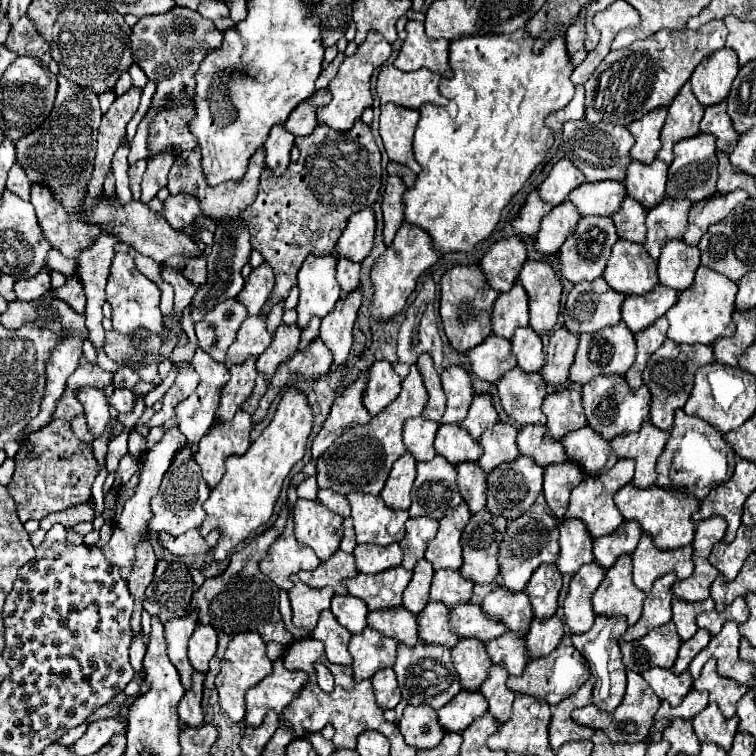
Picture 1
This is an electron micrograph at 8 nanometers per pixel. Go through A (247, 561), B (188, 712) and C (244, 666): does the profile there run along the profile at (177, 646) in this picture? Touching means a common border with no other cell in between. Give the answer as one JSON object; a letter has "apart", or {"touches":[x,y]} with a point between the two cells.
{"A":{"touches":[198,613]},"B":{"touches":[190,681]},"C":"apart"}

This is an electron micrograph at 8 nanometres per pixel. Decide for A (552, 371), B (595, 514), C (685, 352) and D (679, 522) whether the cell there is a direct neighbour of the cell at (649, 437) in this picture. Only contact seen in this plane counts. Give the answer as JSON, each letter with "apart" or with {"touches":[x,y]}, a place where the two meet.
{"A":"apart","B":{"touches":[634,465]},"C":{"touches":[657,427]},"D":{"touches":[640,487]}}

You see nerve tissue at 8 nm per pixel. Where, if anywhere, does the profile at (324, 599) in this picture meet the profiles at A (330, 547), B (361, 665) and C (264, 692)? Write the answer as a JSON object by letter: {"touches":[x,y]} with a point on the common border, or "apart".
{"A":"apart","B":"apart","C":"apart"}

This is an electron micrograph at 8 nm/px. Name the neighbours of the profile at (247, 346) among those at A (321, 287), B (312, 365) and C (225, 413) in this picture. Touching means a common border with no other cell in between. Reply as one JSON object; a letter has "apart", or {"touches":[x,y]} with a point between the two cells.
{"A":"apart","B":"apart","C":{"touches":[244,361]}}

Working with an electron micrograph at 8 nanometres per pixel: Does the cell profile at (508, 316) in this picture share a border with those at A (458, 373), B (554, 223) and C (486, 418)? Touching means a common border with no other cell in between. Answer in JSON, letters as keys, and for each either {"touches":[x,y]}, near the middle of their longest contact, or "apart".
{"A":"apart","B":"apart","C":"apart"}

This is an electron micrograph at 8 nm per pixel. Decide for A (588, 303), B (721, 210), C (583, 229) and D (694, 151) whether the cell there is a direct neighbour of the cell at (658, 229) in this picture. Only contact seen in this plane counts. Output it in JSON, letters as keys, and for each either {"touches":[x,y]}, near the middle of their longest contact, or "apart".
{"A":"apart","B":{"touches":[687,221]},"C":"apart","D":{"touches":[679,198]}}

